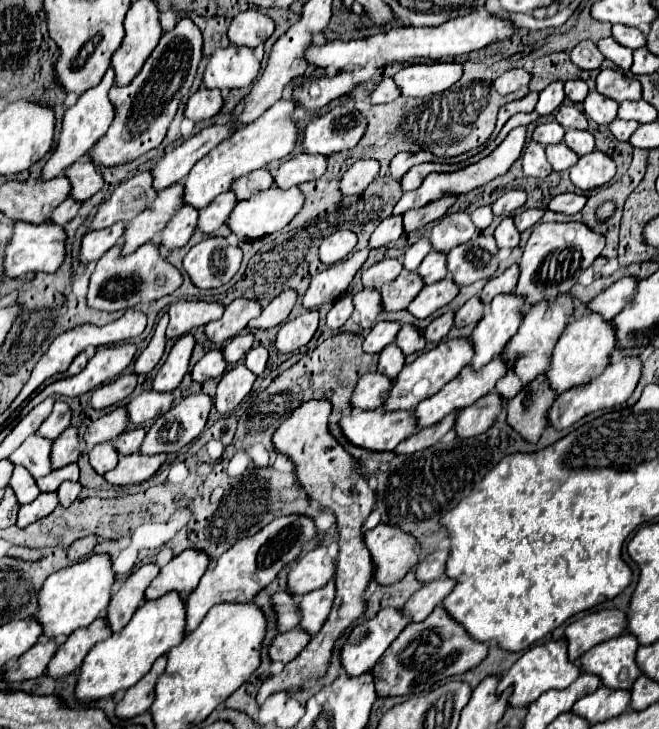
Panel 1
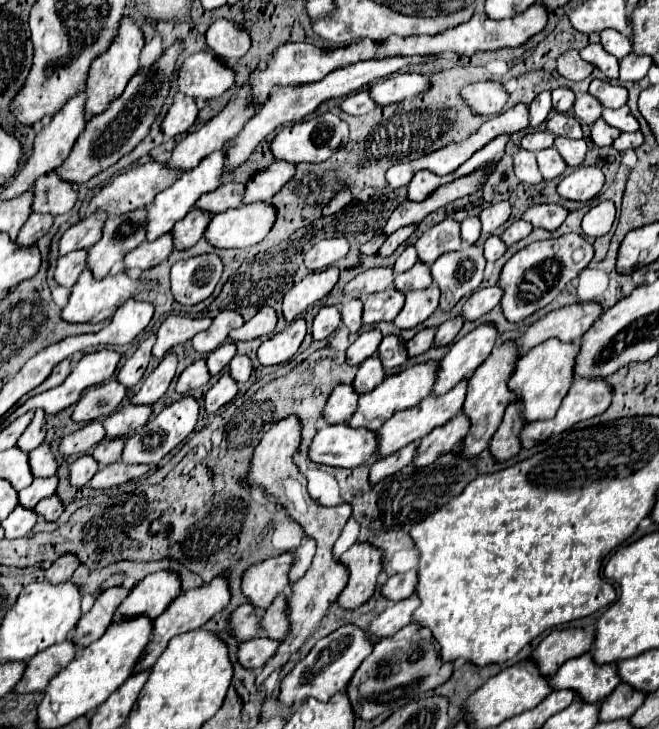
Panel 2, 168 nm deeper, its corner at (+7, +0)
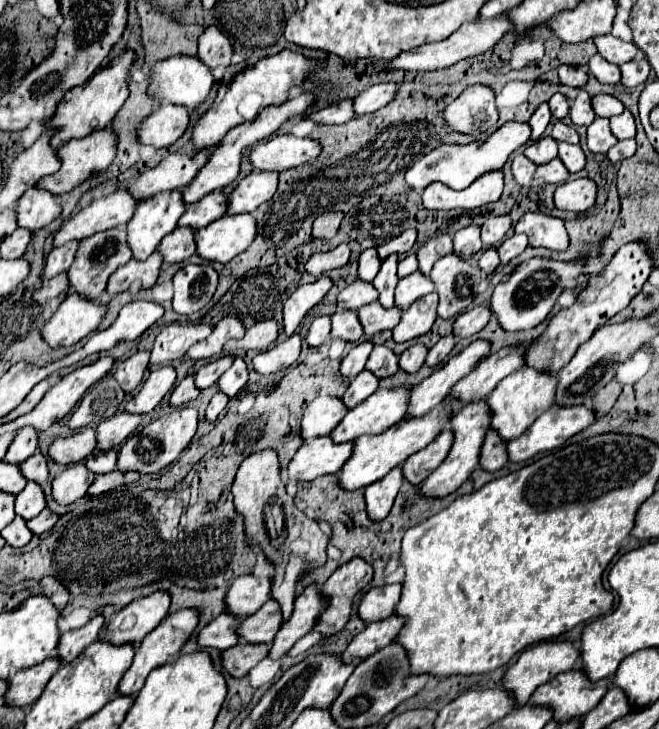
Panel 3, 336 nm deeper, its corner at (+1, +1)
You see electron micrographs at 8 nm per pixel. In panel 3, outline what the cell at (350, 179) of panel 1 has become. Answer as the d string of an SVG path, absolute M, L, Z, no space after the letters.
M323 213L319 215L315 221L313 221L313 233L311 237L313 239L331 239L337 229L339 229L339 223L343 219L343 213Z

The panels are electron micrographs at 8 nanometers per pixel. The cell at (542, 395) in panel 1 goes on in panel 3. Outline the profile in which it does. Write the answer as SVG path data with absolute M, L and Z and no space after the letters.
M493 431L485 435L483 447L481 447L481 457L479 457L479 467L483 471L497 471L507 463L507 453L505 453L505 441Z

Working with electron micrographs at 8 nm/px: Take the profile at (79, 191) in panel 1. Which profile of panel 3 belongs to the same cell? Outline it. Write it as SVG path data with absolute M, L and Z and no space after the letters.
M33 187L21 195L21 199L15 205L15 213L17 213L17 227L37 231L59 217L61 205L57 197L41 193L41 189Z

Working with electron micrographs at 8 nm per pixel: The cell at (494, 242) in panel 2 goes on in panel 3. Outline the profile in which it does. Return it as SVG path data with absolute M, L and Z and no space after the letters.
M487 249L487 251L481 255L481 259L477 261L477 265L479 265L479 269L481 269L485 275L491 275L491 273L497 269L497 265L499 265L499 261L497 261L497 251L495 251L495 249Z

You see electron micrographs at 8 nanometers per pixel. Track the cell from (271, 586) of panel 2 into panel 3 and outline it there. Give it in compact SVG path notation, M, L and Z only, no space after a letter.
M253 575L237 577L223 599L227 613L241 619L247 617L249 613L255 613L269 599L269 589L271 589L269 577L263 579L257 579Z

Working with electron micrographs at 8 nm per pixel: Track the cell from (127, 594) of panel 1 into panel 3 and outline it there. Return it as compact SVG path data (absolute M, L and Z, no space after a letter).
M93 617L85 627L75 629L75 631L67 631L59 637L59 645L57 645L57 657L63 663L71 663L87 645L91 645L103 625L103 617Z

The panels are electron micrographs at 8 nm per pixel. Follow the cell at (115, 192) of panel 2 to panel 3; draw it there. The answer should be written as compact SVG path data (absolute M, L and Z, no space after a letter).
M115 189L103 199L91 203L81 209L75 217L71 217L53 237L53 247L61 247L69 241L87 239L99 231L125 227L133 217L137 205L127 189Z

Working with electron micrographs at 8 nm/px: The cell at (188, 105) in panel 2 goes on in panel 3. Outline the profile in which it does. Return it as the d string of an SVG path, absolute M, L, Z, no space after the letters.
M161 103L157 111L147 115L137 125L137 141L141 145L151 145L155 149L173 145L189 125L189 115L185 107Z

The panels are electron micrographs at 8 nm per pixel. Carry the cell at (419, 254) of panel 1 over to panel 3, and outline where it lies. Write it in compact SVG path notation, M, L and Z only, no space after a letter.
M409 253L407 257L403 257L399 261L399 269L397 269L397 277L407 277L411 273L417 271L417 257L413 253Z

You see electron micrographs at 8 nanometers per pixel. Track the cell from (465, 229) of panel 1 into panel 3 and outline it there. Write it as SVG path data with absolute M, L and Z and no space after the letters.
M439 235L435 239L431 239L429 243L425 243L419 251L417 251L417 261L419 261L419 271L423 275L429 275L433 263L445 255L449 255L453 251L453 243L449 235Z

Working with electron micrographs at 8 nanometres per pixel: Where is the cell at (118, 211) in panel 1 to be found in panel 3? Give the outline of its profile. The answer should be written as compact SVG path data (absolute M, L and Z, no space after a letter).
M69 241L69 245L57 247L47 255L47 261L43 265L43 273L41 279L49 281L59 273L65 273L69 269L69 265L73 263L73 251L77 251L77 241Z

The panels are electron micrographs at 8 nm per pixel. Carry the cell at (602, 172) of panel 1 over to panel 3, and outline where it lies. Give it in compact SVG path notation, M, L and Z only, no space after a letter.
M569 179L557 187L553 195L553 203L561 211L585 213L593 207L597 197L597 185L591 179Z

